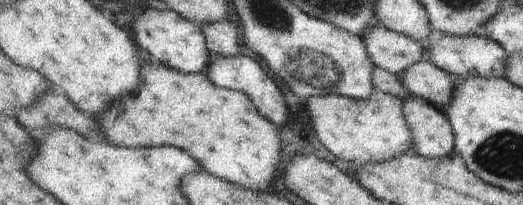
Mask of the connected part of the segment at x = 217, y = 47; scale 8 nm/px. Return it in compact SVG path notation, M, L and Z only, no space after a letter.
M231 22L203 23L200 25L205 35L207 48L215 55L241 55L241 34Z

